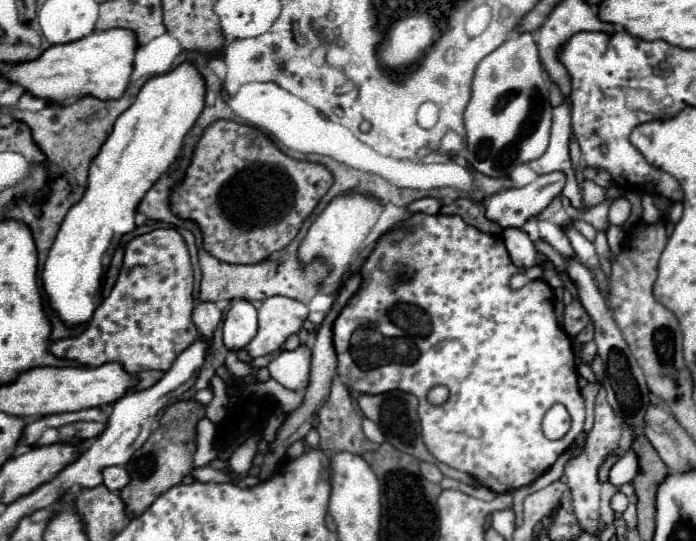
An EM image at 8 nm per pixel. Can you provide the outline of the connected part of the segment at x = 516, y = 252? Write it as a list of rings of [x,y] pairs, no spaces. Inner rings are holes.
[[[505,228],[503,240],[515,266],[531,268],[537,264],[537,250],[531,238],[527,236],[527,232],[523,232],[521,228]]]

